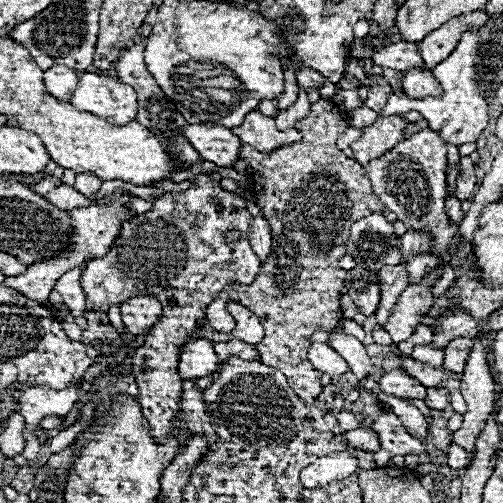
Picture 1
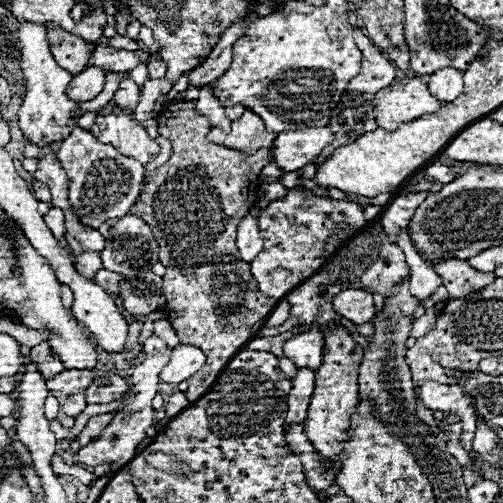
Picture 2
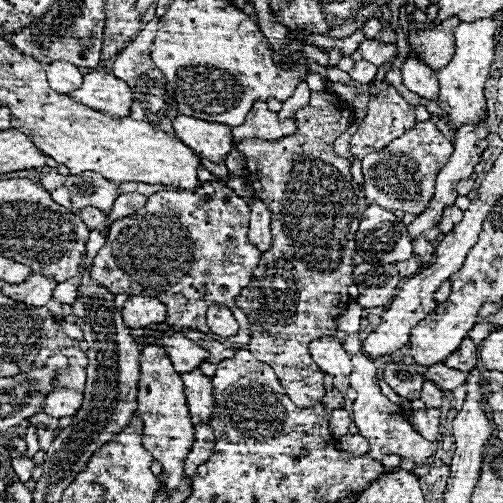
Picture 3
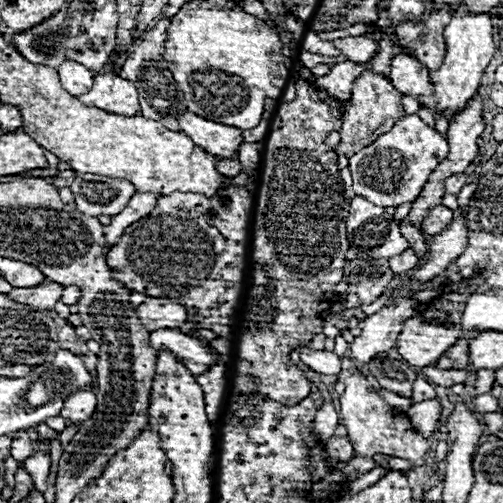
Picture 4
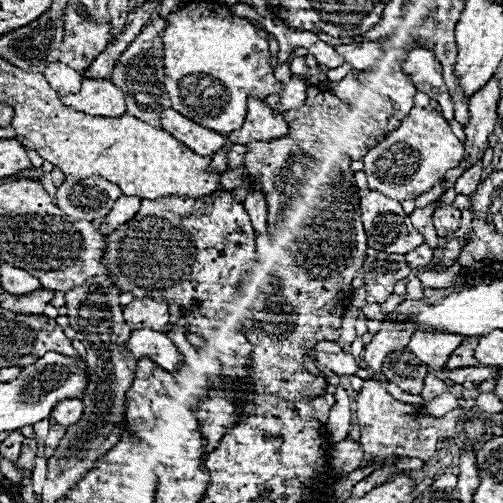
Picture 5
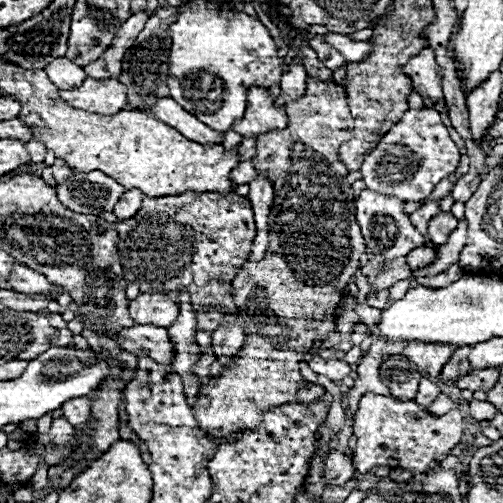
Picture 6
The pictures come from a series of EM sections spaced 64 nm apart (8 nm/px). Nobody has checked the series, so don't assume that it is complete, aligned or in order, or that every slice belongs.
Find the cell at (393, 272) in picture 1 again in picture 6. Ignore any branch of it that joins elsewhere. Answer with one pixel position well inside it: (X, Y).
(419, 259)

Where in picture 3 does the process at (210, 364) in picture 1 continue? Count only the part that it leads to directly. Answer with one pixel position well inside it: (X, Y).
(186, 356)

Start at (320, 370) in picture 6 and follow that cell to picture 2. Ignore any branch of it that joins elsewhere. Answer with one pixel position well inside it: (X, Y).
(185, 361)

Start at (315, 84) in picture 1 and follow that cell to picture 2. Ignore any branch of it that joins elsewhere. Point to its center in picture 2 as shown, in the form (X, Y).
(214, 65)

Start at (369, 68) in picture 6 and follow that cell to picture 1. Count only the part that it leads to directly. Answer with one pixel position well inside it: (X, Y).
(384, 135)

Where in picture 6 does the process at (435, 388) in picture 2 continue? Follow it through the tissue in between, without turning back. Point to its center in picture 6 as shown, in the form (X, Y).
(78, 411)

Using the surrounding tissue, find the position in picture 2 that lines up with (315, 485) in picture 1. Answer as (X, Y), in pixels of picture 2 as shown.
(183, 480)

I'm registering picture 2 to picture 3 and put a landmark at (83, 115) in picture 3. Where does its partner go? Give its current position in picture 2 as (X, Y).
(427, 123)

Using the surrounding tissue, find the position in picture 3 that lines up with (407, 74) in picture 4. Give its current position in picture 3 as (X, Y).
(417, 76)

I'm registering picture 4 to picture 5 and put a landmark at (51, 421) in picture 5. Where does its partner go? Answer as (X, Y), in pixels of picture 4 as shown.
(66, 418)

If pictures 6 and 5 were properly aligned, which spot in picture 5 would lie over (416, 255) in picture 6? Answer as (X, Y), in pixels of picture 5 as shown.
(419, 250)

